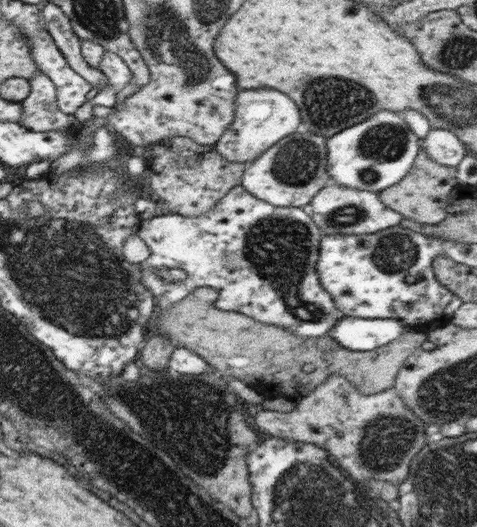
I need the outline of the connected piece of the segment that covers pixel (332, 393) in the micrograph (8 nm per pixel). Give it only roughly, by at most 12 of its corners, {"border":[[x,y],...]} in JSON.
{"border":[[340,374],[255,425],[358,484],[406,481],[429,426],[396,388]]}

